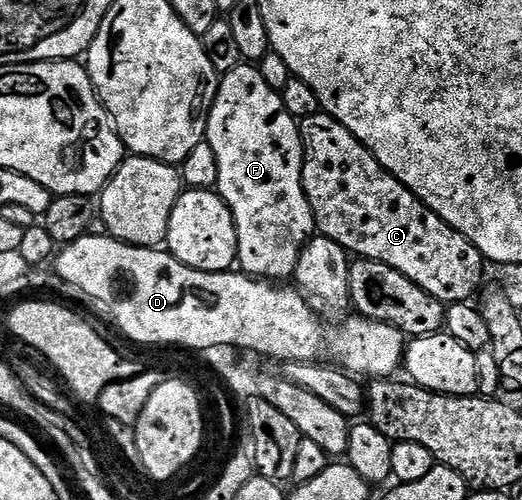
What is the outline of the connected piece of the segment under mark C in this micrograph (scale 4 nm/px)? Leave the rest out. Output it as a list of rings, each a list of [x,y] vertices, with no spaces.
[[[322,112],[304,118],[299,122],[299,135],[303,138],[303,191],[311,205],[318,233],[329,236],[329,240],[337,240],[337,244],[341,244],[352,256],[377,260],[381,264],[389,264],[389,268],[397,268],[397,272],[401,272],[401,276],[413,280],[413,284],[425,288],[425,292],[429,292],[429,296],[433,296],[445,304],[471,302],[478,295],[485,282],[485,259],[482,252],[465,236],[461,236],[461,232],[457,232],[449,224],[445,224],[445,220],[441,220],[441,216],[437,216],[437,212],[430,210],[416,194],[409,192],[409,188],[405,188],[405,184],[401,184],[401,180],[393,177],[337,119],[330,118],[329,115]]]

